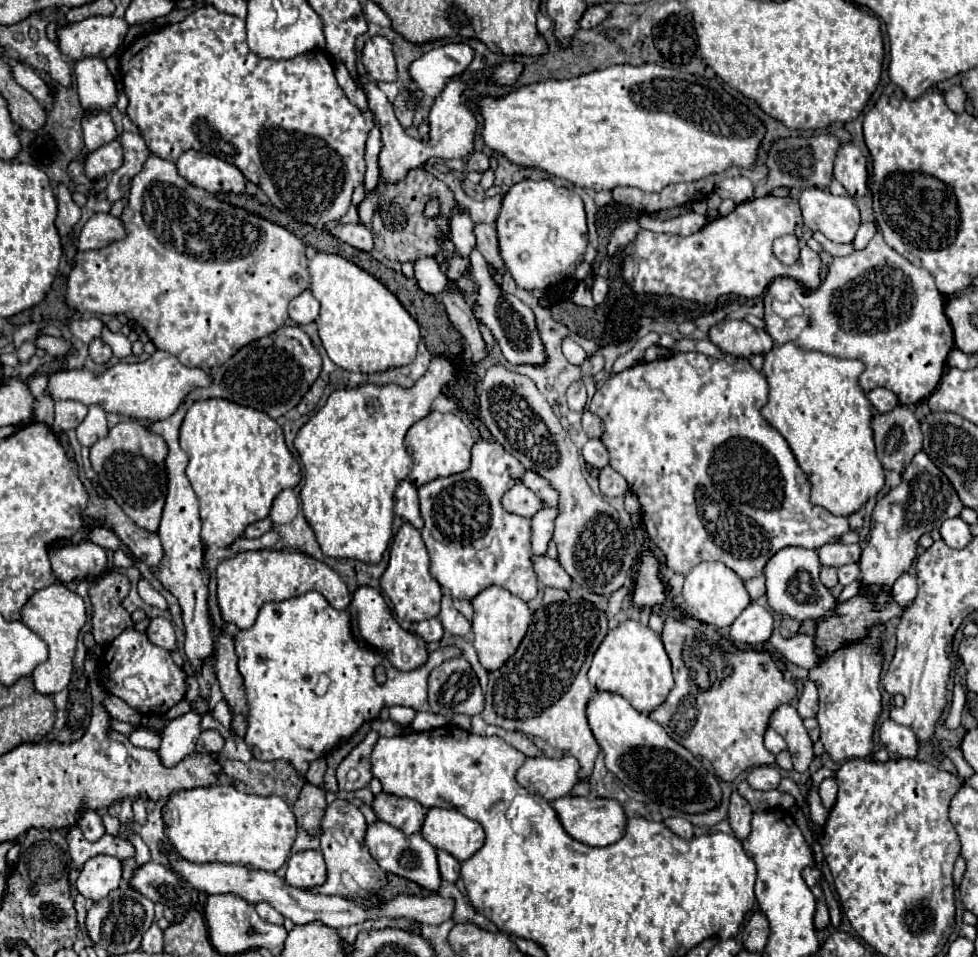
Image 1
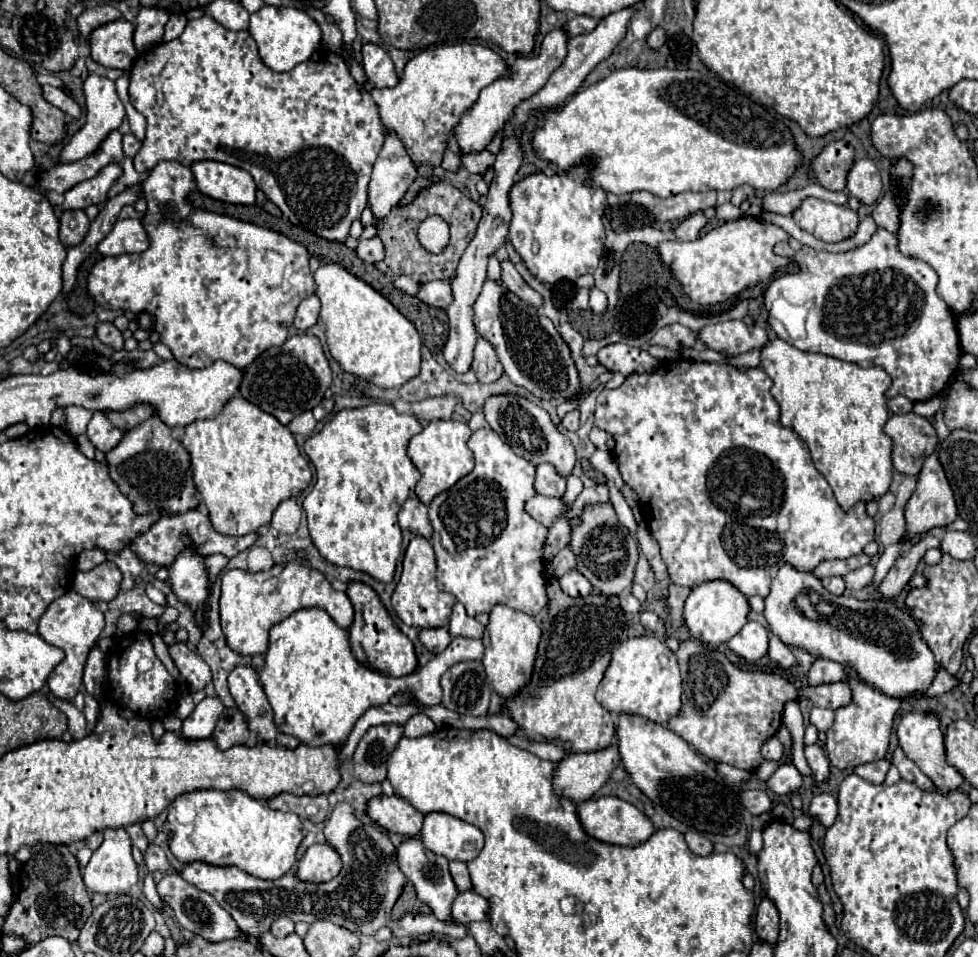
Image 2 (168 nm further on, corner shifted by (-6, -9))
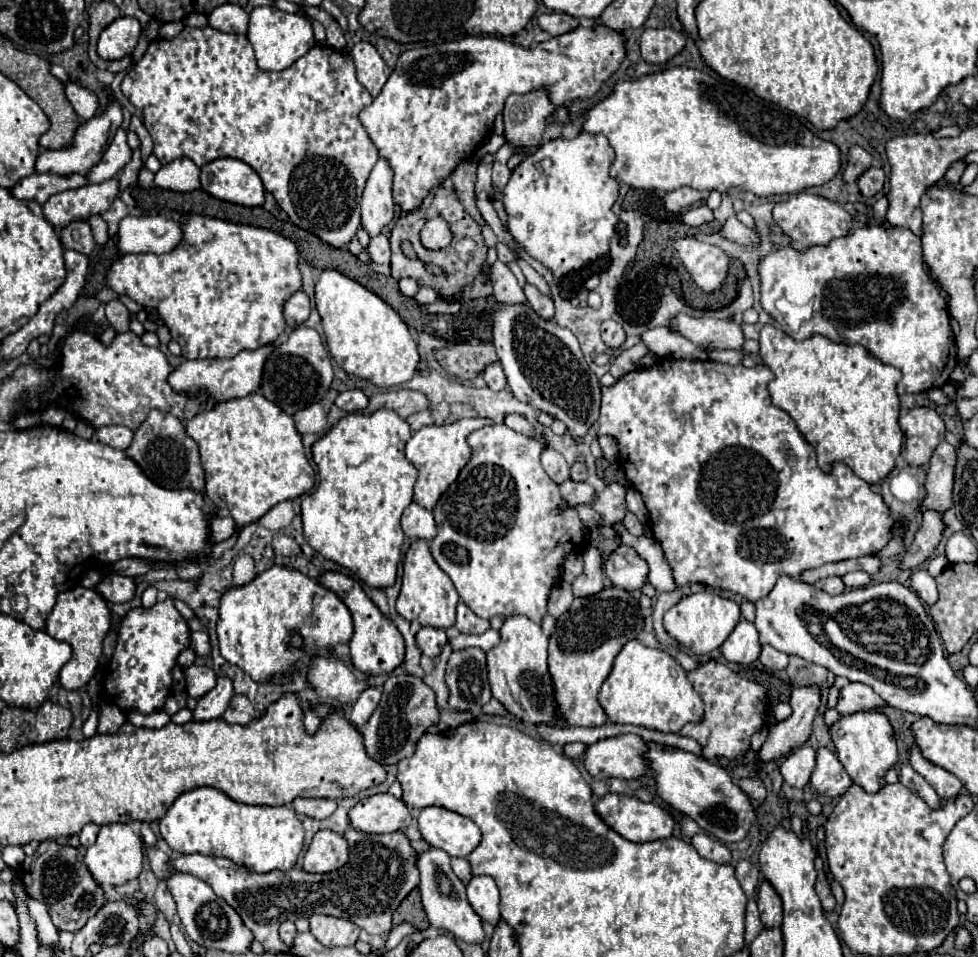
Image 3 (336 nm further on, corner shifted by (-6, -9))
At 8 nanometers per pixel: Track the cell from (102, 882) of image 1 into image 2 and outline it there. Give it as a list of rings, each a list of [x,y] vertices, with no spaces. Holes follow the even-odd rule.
[[[104,829],[102,845],[92,853],[84,883],[94,893],[128,893],[138,883],[138,867],[126,829]]]

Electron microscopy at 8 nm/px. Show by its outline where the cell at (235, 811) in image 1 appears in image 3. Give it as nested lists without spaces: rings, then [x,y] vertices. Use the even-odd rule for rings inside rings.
[[[196,787],[182,793],[160,821],[160,835],[176,853],[226,857],[254,873],[292,869],[304,845],[304,827],[292,807],[238,803],[214,787]]]

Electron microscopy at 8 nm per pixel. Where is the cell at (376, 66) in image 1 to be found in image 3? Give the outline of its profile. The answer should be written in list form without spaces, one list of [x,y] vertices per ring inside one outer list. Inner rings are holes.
[[[364,41],[356,43],[352,47],[350,55],[352,55],[354,65],[356,65],[358,81],[370,91],[372,97],[376,97],[390,77],[388,65],[380,57],[380,53],[370,43],[364,43]]]

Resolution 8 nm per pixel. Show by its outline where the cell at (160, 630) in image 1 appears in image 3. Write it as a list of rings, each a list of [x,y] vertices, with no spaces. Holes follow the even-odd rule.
[[[196,663],[190,665],[184,671],[184,677],[186,677],[186,691],[194,699],[200,699],[216,685],[216,673],[206,665],[196,665]]]

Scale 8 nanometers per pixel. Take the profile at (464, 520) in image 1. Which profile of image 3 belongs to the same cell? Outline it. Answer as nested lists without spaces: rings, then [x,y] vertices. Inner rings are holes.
[[[488,425],[468,435],[472,457],[460,471],[458,479],[440,495],[434,507],[434,519],[438,535],[430,541],[430,551],[438,567],[452,579],[460,601],[466,603],[478,617],[490,619],[494,615],[524,613],[528,619],[540,623],[546,615],[548,595],[552,585],[560,577],[560,565],[568,553],[582,551],[586,547],[582,535],[582,523],[574,507],[562,507],[558,485],[550,481],[540,465],[542,445],[512,433],[506,425]]]

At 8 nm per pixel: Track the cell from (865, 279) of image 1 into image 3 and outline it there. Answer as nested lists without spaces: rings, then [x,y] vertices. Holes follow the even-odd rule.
[[[874,223],[864,225],[846,237],[832,239],[828,245],[814,245],[802,251],[792,245],[784,245],[760,261],[758,273],[762,309],[769,315],[774,313],[774,309],[781,313],[783,319],[774,321],[778,321],[784,333],[792,339],[804,341],[812,335],[822,335],[834,343],[862,345],[884,365],[892,365],[902,371],[902,381],[896,385],[898,395],[924,393],[948,383],[958,359],[954,333],[946,301],[922,267],[920,239],[910,229],[884,229]]]

